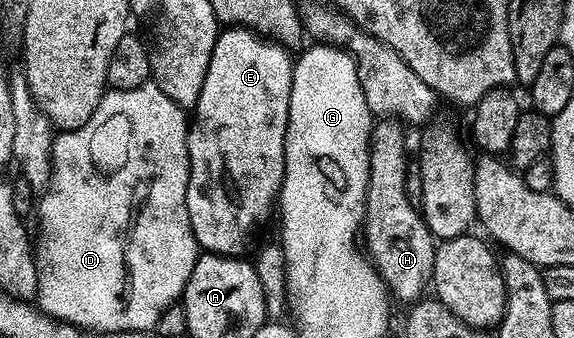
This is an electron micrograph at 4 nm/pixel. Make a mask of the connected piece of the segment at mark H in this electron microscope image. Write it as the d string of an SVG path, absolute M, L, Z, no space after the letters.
M380 119L373 124L362 245L389 294L395 300L397 297L400 301L412 303L423 294L420 292L424 288L429 288L438 241L428 229L421 210L412 205L406 195L406 171L410 158L404 132L405 126L395 119Z

